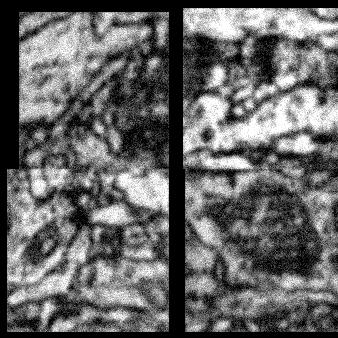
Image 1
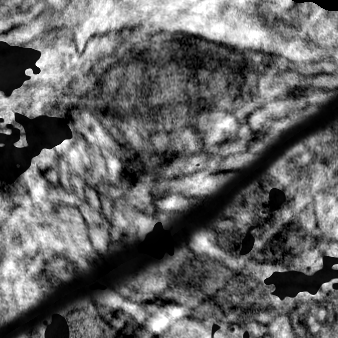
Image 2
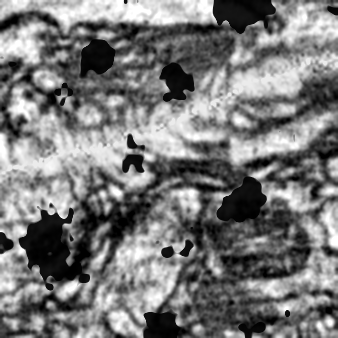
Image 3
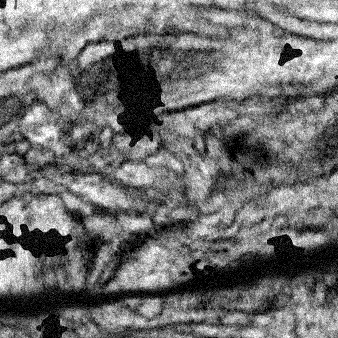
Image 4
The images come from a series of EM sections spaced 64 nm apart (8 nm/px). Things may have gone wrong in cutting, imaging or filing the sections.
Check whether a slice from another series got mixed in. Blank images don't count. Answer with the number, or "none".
none

